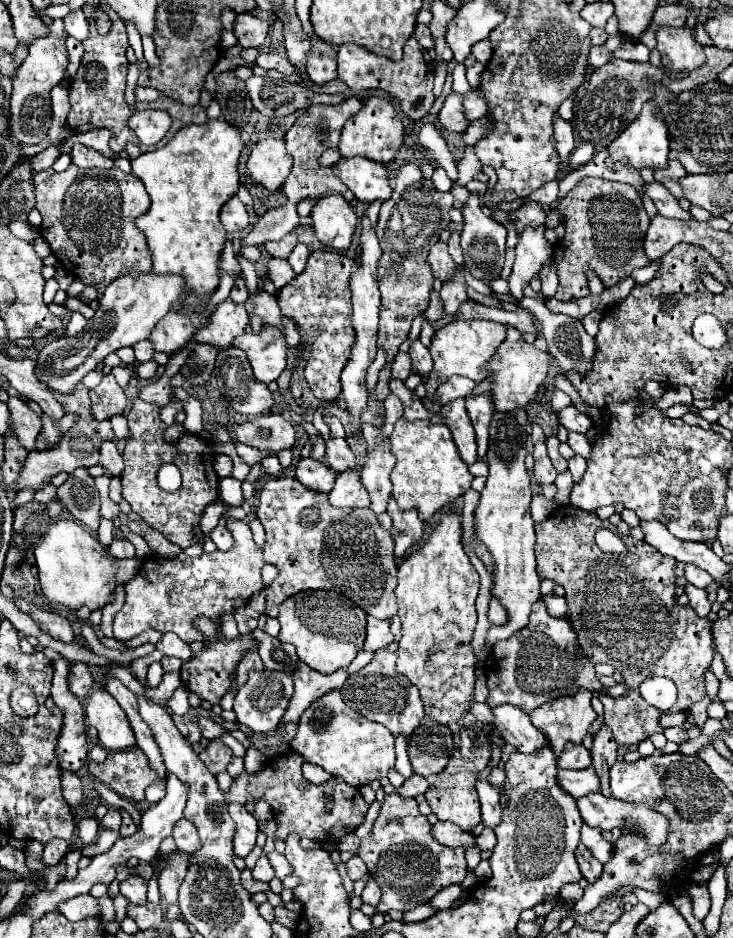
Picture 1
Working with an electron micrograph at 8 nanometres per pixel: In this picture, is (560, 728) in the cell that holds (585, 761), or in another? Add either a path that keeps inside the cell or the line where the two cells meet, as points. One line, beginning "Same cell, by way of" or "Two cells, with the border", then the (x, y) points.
Two cells, with the border (558, 758), (560, 757), (560, 754), (563, 754), (565, 745), (567, 743), (571, 742), (574, 744), (581, 744)

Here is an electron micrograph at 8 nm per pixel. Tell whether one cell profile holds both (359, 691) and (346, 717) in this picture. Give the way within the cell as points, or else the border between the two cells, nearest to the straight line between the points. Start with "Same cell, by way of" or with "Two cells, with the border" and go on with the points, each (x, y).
Two cells, with the border (340, 690), (343, 701), (348, 706), (351, 706), (351, 709), (361, 713), (363, 717), (371, 721), (384, 725), (394, 736)

